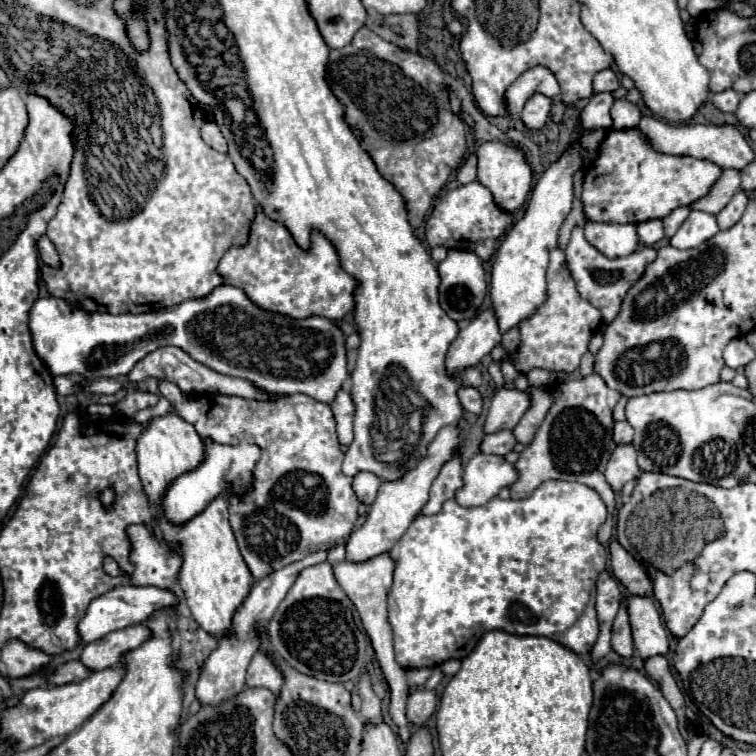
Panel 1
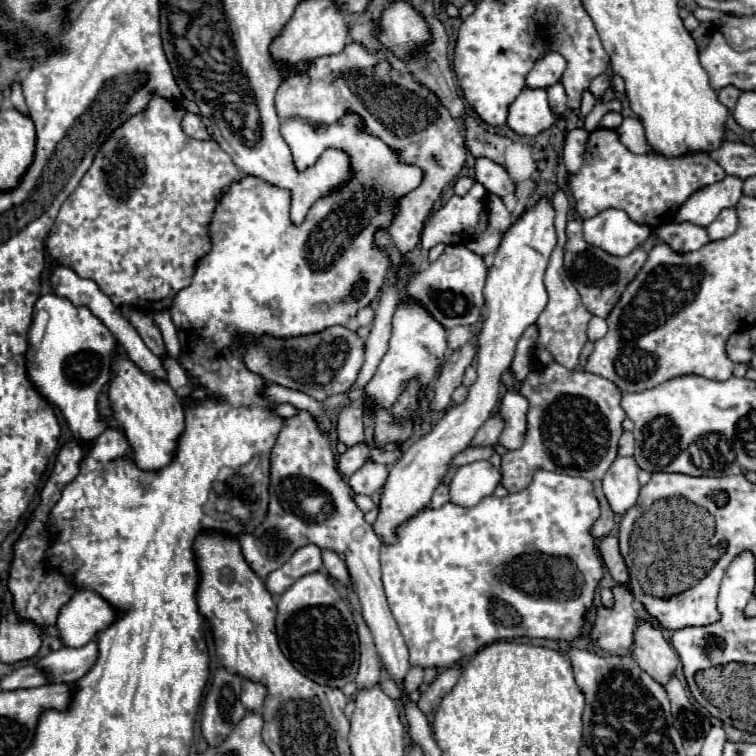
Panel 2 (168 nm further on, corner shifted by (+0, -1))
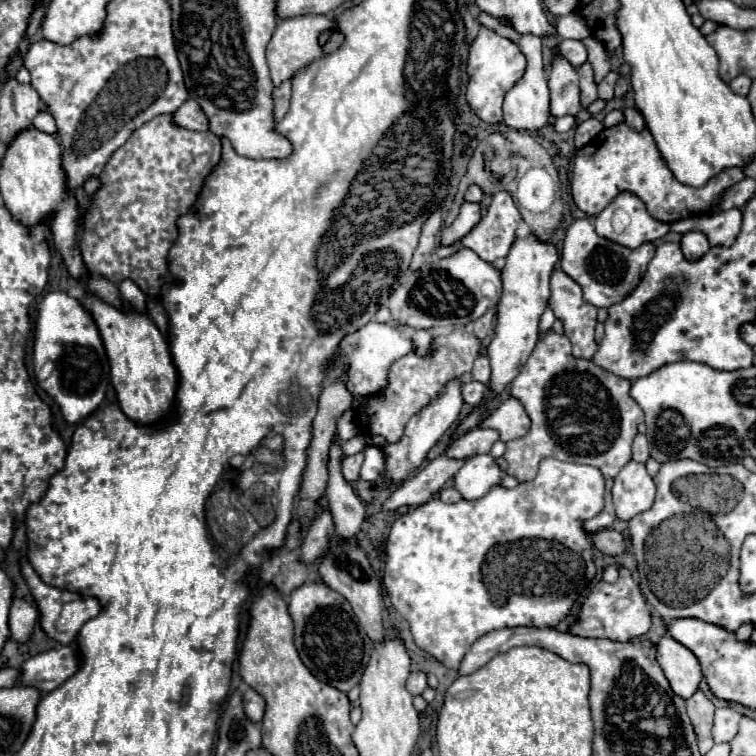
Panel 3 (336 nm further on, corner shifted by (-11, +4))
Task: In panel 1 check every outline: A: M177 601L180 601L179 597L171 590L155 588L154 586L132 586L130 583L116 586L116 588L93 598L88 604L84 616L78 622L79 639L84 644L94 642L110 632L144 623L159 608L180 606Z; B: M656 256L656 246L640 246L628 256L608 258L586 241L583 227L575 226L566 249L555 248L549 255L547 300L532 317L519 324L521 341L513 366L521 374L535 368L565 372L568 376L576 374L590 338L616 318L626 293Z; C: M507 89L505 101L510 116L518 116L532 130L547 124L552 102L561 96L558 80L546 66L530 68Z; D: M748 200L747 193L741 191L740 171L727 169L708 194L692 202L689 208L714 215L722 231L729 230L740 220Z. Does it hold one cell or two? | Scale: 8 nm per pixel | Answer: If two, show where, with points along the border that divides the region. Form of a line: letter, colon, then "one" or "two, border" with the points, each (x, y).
A: one
B: two, border (564, 250), (566, 267), (572, 274), (571, 278), (577, 291), (597, 308), (604, 324)
C: two, border (553, 99), (543, 93), (534, 93), (523, 104), (518, 115)
D: two, border (740, 191), (727, 203), (715, 216)

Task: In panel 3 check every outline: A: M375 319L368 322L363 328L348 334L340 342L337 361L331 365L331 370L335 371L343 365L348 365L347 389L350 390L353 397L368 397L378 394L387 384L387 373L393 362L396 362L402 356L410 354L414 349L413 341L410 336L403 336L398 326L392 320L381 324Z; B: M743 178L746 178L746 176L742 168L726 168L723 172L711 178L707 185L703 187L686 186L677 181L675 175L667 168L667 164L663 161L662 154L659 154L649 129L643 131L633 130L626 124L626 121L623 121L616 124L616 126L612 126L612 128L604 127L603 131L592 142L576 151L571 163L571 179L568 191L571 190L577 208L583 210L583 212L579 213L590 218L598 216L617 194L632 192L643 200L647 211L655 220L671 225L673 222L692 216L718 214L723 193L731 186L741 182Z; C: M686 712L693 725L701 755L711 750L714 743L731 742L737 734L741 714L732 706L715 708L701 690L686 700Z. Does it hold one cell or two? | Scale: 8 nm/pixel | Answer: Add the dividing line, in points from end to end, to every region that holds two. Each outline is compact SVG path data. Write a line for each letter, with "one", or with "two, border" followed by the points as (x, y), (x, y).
A: one
B: one
C: two, border (716, 708), (713, 712), (713, 725), (711, 728), (711, 736), (714, 742)

